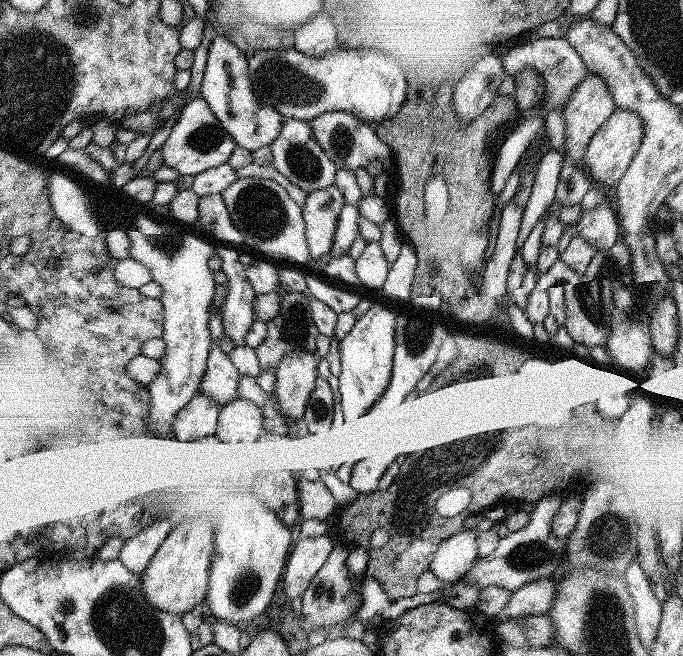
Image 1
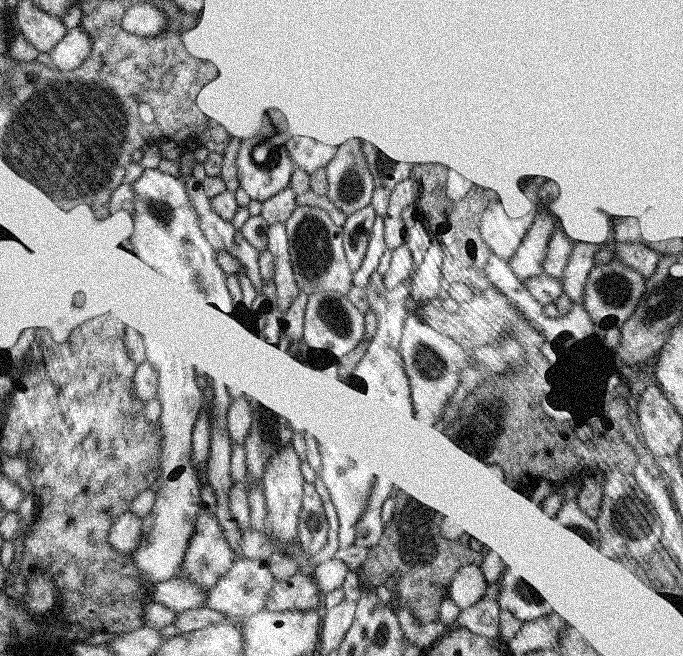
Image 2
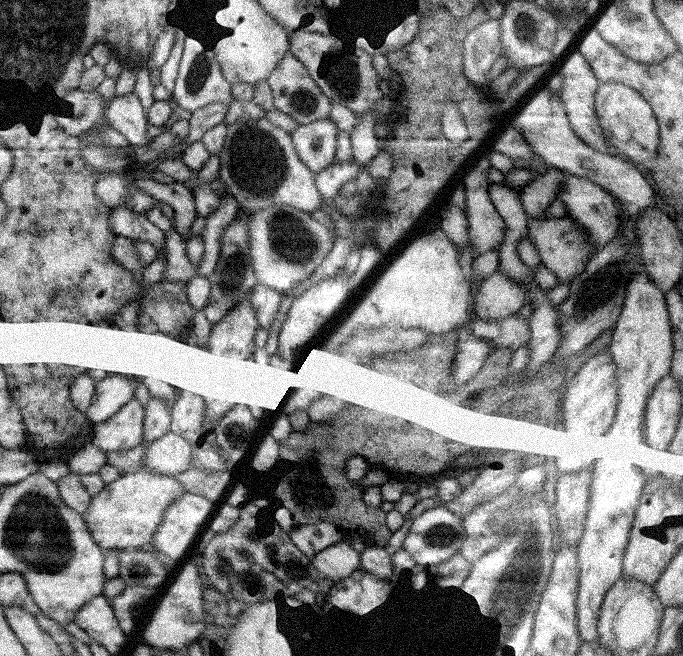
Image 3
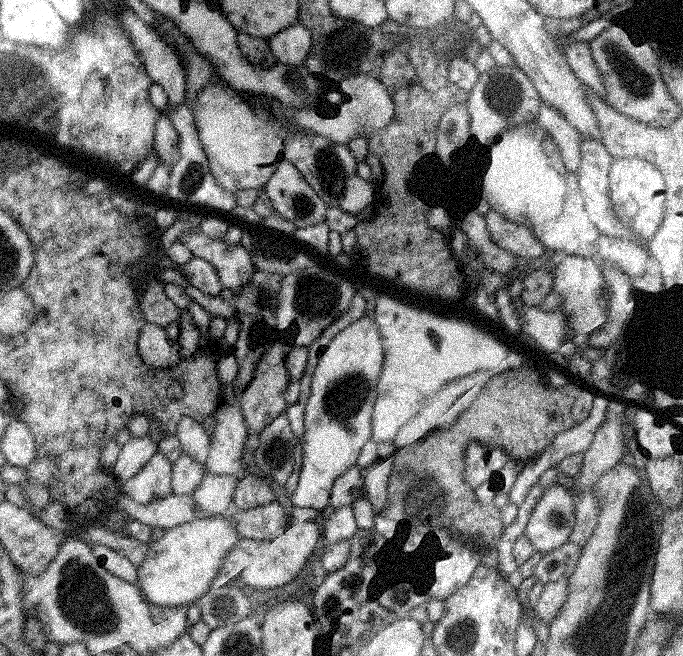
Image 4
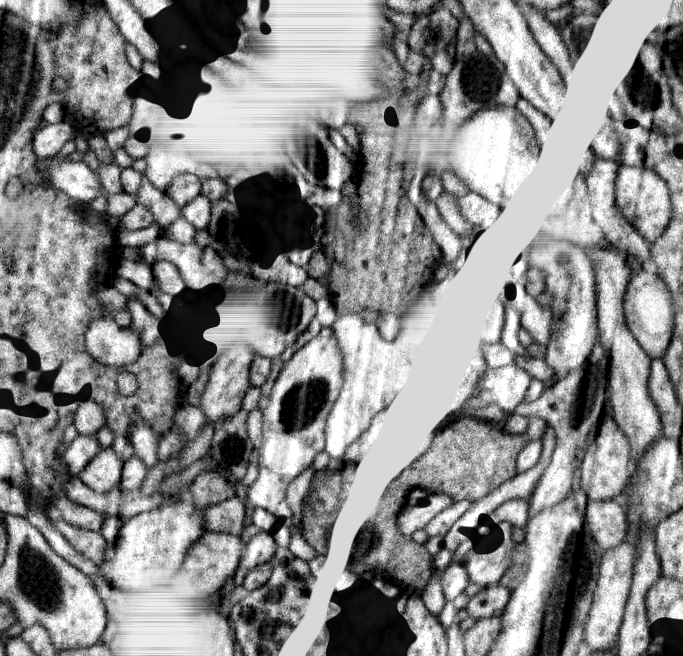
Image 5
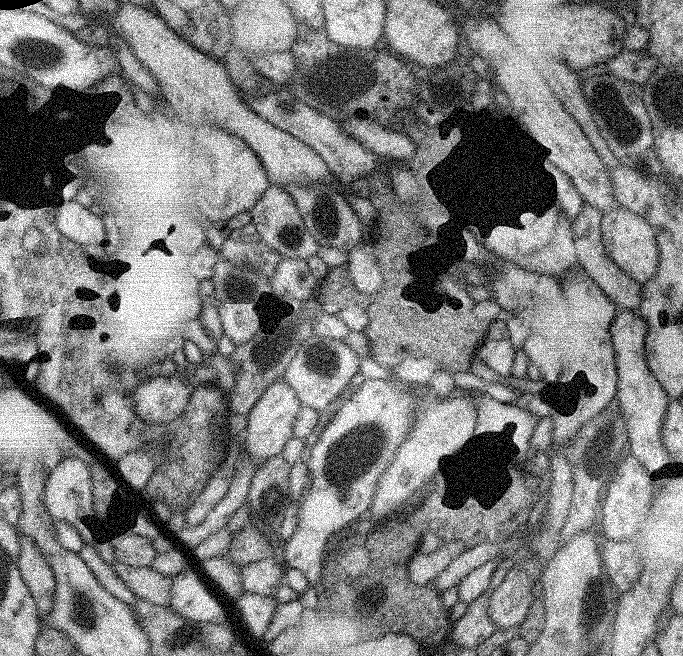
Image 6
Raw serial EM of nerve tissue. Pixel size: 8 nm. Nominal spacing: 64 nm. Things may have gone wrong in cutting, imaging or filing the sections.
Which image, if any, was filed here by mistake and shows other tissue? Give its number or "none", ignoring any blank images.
none

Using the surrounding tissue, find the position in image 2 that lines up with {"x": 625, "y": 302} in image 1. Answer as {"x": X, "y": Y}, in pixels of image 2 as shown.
{"x": 656, "y": 299}

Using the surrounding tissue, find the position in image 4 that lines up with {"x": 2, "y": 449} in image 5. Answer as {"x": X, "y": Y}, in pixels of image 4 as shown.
{"x": 52, "y": 462}

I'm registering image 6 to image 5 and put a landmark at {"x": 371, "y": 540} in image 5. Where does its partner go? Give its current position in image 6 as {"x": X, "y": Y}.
{"x": 384, "y": 589}

